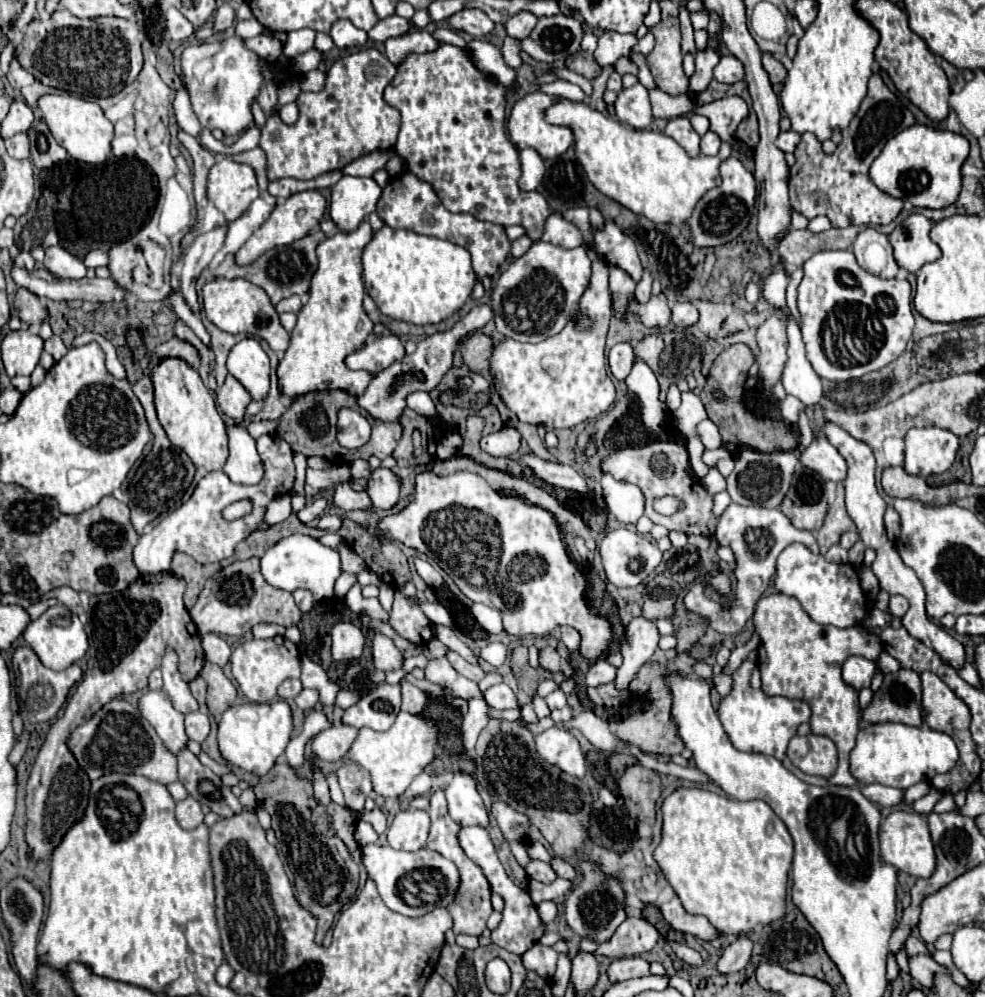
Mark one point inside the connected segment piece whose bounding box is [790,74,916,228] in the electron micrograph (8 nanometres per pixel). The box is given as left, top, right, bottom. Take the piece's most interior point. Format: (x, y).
(838, 186)

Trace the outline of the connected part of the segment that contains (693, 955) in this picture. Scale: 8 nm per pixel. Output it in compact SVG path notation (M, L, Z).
M678 942L672 944L672 948L674 948L676 956L678 956L682 962L686 962L686 964L695 967L702 965L702 957L694 948L690 948L690 946L686 946L686 944L678 944Z

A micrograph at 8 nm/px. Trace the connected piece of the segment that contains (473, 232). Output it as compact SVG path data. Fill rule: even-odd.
M404 172L402 176L388 182L388 186L382 192L382 198L378 202L380 218L392 226L392 228L404 228L414 230L424 236L434 236L440 240L454 242L458 246L464 246L472 256L472 266L476 270L478 278L492 276L498 272L498 268L506 262L510 254L510 240L506 236L504 226L494 226L492 222L478 222L472 214L452 214L448 212L438 194L434 194L434 188L428 182L422 182L416 174Z

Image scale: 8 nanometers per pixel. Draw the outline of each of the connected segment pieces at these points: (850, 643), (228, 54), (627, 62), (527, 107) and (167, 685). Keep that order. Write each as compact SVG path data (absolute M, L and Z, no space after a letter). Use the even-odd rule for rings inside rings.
M786 594L762 596L758 600L758 604L756 604L754 624L756 624L756 630L760 634L758 670L762 674L762 690L764 690L764 694L768 694L768 696L796 698L796 700L808 702L810 708L812 708L812 720L810 720L812 732L830 738L836 744L838 754L840 754L840 758L838 758L838 770L830 778L830 784L856 786L858 782L850 774L848 756L850 756L852 748L856 746L856 734L858 734L858 726L860 726L860 706L858 706L858 690L854 690L852 686L846 686L846 682L842 682L842 662L846 662L846 658L850 658L850 656L864 656L864 658L878 660L878 654L882 650L882 644L880 644L878 636L864 634L860 626L852 626L852 628L846 628L846 630L838 630L836 626L816 624L800 608L800 602L796 598L786 596Z
M236 34L216 42L192 44L182 52L182 82L204 128L220 128L224 136L236 136L254 124L252 102L258 98L264 82L258 58Z
M624 56L624 58L620 58L616 64L614 64L614 70L620 74L620 76L624 76L624 74L634 74L634 76L638 76L638 64L636 62L632 62L628 56Z
M532 92L514 104L512 114L508 118L508 134L516 148L534 148L542 158L556 158L558 154L564 154L574 144L574 134L568 126L554 126L546 122L544 112L550 106L554 106L554 102L556 98L550 94Z
M166 650L166 654L164 654L164 660L162 660L162 676L164 676L162 690L170 698L172 706L178 712L182 712L182 714L196 712L198 710L198 702L190 694L188 684L180 678L180 672L176 668L176 654L172 650Z

